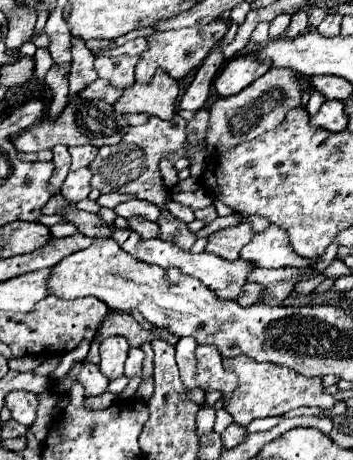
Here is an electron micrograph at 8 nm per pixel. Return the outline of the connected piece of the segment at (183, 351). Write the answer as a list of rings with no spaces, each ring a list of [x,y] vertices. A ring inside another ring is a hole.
[[[181,338],[175,346],[175,360],[177,360],[179,372],[181,372],[181,382],[185,384],[187,390],[199,388],[197,380],[195,380],[195,374],[197,374],[195,348],[197,348],[197,342],[193,338]]]

